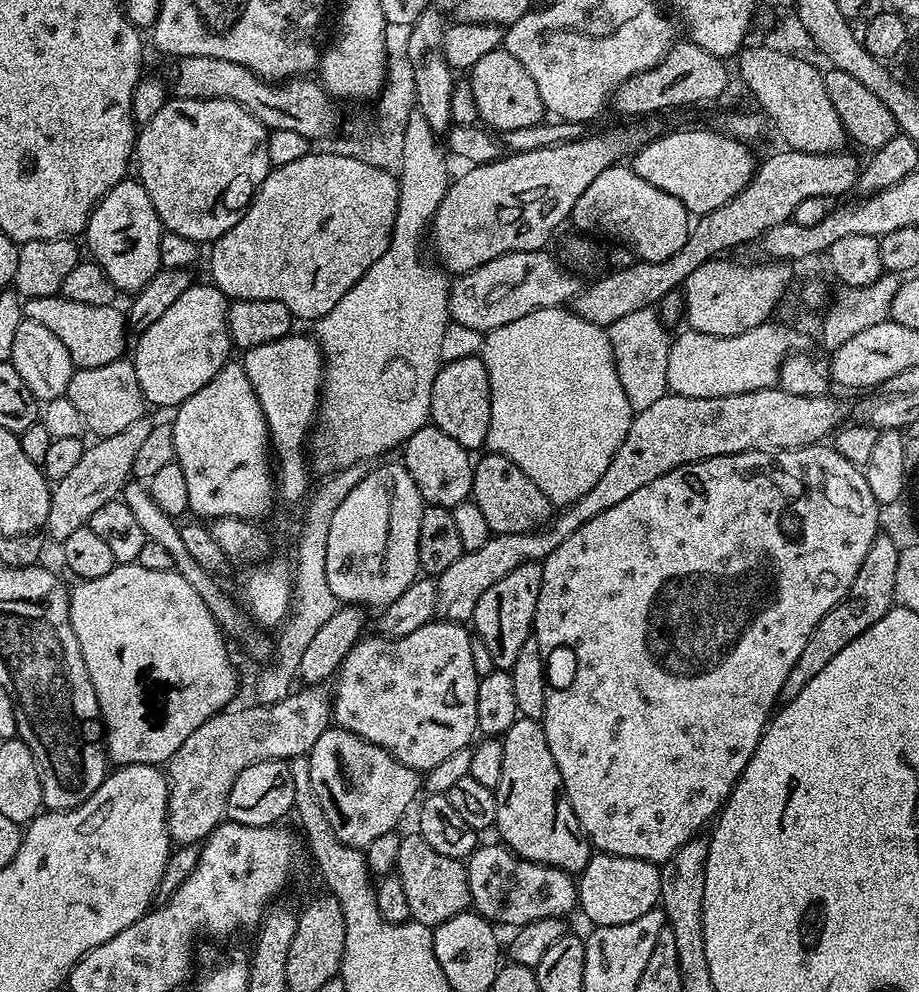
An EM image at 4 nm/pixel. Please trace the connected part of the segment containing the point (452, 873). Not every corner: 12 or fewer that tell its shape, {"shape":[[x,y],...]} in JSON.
{"shape":[[401,835],[394,872],[412,919],[469,911],[465,861]]}

